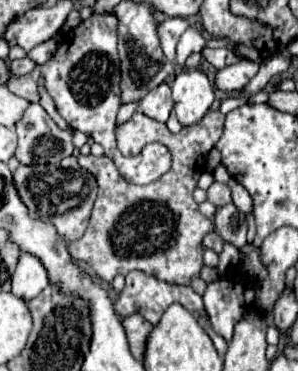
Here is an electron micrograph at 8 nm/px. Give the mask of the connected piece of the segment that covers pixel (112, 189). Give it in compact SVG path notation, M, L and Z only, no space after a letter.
M136 111L124 125L116 127L117 147L125 156L137 155L145 145L156 141L164 143L172 153L170 171L150 185L126 183L108 157L80 155L80 167L96 177L100 191L86 233L68 245L72 257L88 263L106 283L112 283L116 275L128 275L140 269L166 283L190 285L204 267L202 239L206 233L214 231L214 223L198 211L192 193L204 171L204 157L222 135L222 125L224 115L220 111L208 111L200 123L182 127L180 133L170 133L164 123Z

